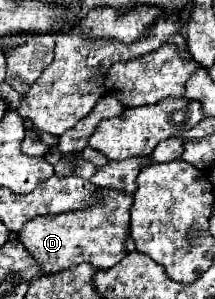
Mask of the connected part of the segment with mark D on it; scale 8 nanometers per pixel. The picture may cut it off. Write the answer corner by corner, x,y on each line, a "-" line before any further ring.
100,188
102,202
86,208
86,210
72,210
64,214
44,216
30,220
24,224
20,232
20,240
26,250
36,258
44,272
62,272
70,266
90,262
92,266
106,270
118,264
126,254
126,238
130,230
130,206
132,196

